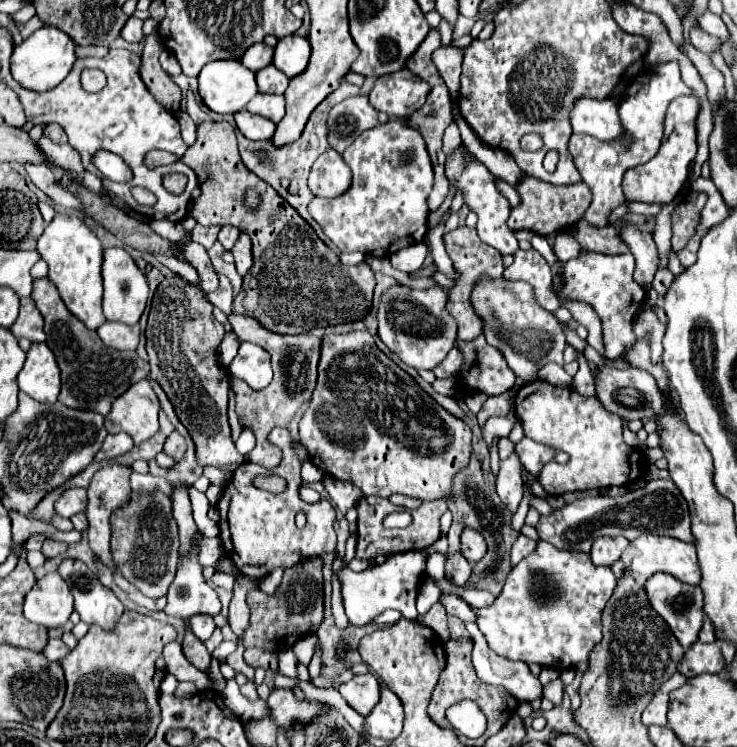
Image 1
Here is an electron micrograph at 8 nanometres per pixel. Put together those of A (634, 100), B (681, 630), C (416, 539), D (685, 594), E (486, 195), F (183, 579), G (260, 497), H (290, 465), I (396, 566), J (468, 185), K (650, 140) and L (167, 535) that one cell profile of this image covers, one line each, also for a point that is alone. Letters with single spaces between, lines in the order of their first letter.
A K
B D
C
E J
F
G H
I
L

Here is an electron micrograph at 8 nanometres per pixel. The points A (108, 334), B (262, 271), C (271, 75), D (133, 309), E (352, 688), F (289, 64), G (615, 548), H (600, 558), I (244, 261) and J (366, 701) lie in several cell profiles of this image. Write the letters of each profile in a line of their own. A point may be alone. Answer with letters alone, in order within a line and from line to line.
A
B
C
D
E J
F
G H
I

